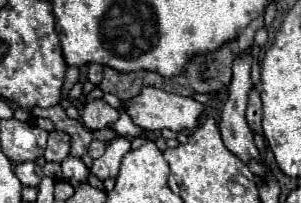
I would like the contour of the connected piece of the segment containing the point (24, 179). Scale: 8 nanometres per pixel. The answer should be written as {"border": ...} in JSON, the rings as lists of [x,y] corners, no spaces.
{"border":[[[32,161],[16,165],[16,177],[20,179],[20,183],[24,187],[38,187],[42,181],[42,177],[36,173],[36,163],[32,163]]]}

